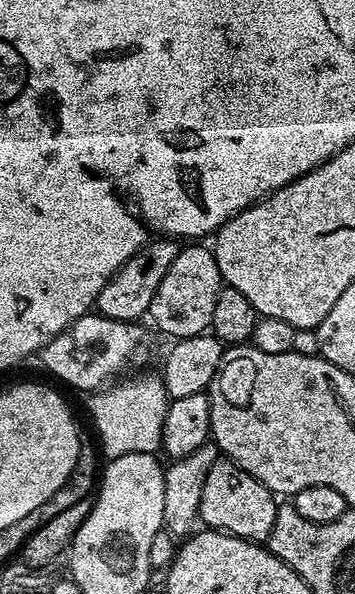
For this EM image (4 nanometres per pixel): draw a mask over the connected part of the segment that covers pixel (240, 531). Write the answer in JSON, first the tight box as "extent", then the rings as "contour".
{"extent":[199,458,278,541],"contour":[[[221,458],[214,462],[206,475],[202,489],[199,523],[205,529],[228,532],[243,540],[267,541],[270,530],[274,530],[274,518],[278,507],[277,497],[258,478],[246,474],[233,460]]]}

